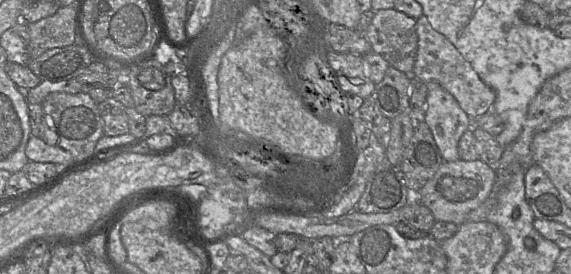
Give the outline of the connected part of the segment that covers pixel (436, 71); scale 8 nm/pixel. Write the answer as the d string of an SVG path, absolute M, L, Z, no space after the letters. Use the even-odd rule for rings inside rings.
M425 16L417 19L416 32L418 48L412 79L418 79L426 84L439 84L456 99L472 120L491 111L496 98L495 91L480 79L455 46L444 35L434 30Z

